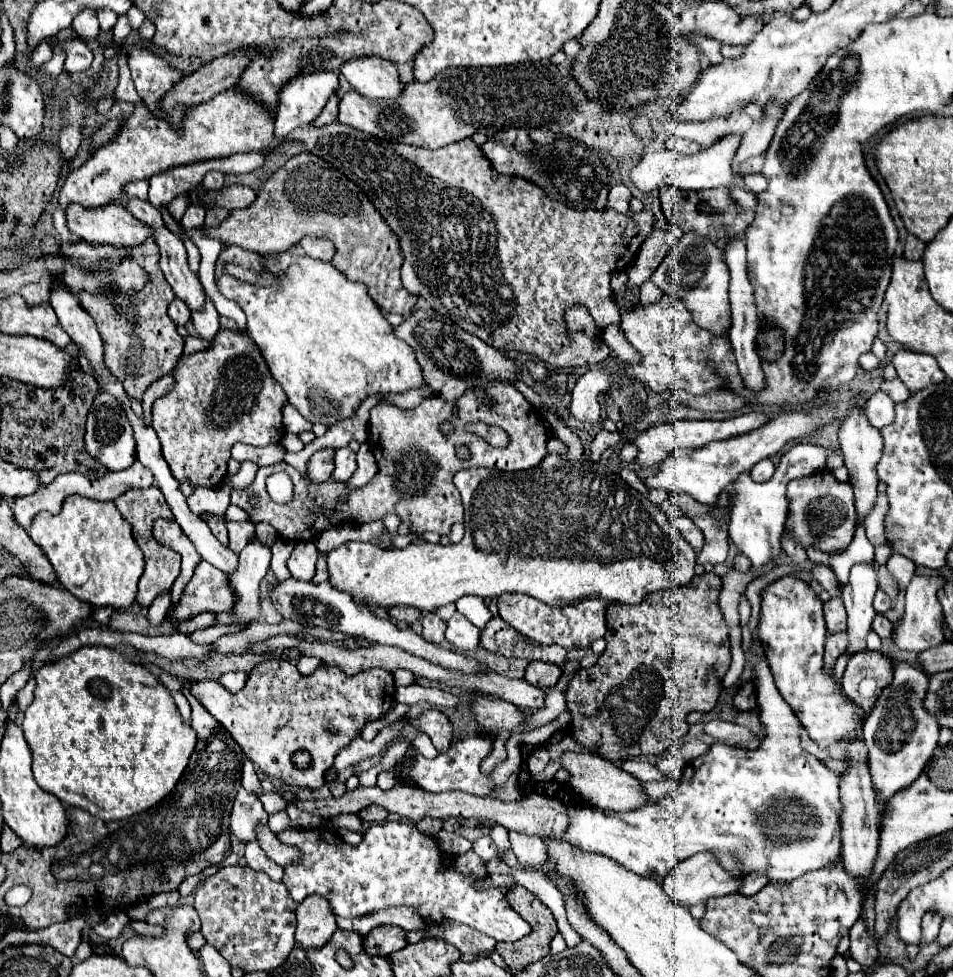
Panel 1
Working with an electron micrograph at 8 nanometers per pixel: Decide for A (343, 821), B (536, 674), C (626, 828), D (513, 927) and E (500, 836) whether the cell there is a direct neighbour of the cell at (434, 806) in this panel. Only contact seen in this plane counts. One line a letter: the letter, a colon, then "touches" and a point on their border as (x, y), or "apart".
A: touches (344, 813)
B: apart
C: touches (569, 822)
D: touches (408, 820)
E: touches (498, 824)

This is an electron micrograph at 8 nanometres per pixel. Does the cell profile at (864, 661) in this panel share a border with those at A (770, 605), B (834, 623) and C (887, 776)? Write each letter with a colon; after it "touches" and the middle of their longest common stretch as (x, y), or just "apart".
A: touches (852, 699)
B: apart
C: touches (882, 689)

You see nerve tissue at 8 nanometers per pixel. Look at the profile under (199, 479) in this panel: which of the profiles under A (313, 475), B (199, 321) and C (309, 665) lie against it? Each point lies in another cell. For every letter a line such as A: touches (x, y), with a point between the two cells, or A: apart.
A: apart
B: touches (216, 335)
C: apart

